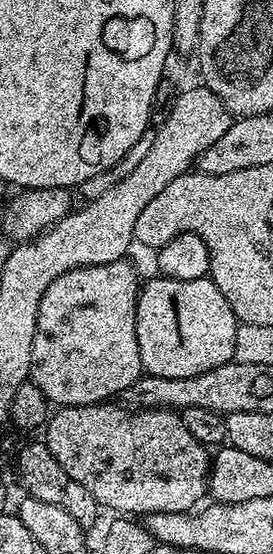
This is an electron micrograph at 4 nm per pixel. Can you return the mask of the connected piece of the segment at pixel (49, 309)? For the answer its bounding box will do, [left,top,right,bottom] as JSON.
[28,261,142,408]

